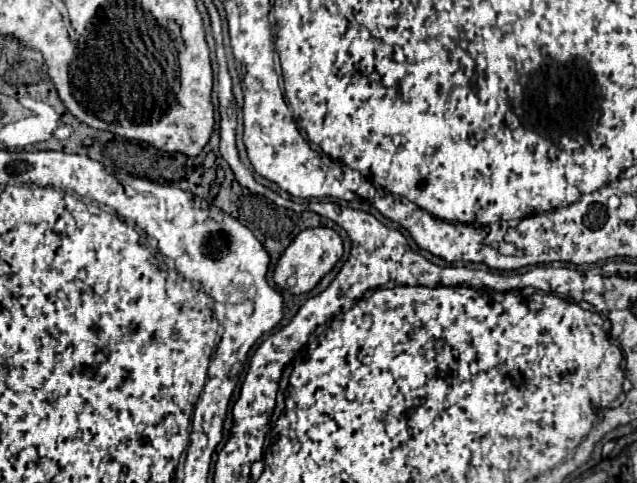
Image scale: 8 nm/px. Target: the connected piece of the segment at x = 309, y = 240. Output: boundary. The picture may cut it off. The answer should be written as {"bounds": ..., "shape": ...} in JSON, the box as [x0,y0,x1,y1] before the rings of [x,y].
{"bounds":[274,226,344,294],"shape":[[[324,226],[308,228],[308,230],[300,232],[294,238],[294,242],[280,256],[278,266],[274,270],[274,282],[282,290],[288,290],[292,294],[310,292],[336,266],[336,262],[342,258],[342,254],[344,254],[344,246],[342,246],[342,238],[338,236],[338,232],[334,232],[332,228],[324,228]]]}

